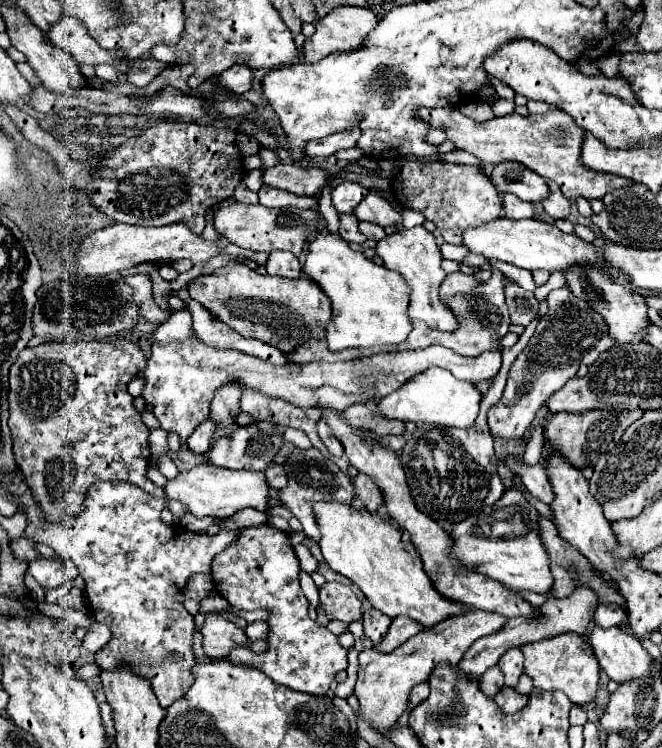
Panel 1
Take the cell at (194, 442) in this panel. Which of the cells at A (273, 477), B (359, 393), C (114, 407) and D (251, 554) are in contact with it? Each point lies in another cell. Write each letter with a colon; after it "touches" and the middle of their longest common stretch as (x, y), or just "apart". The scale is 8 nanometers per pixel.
A: apart
B: touches (195, 429)
C: apart
D: apart

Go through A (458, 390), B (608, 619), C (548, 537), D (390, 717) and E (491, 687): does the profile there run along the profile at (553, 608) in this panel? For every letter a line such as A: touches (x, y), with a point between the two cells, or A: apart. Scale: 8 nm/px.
A: apart
B: touches (594, 611)
C: touches (574, 592)
D: touches (480, 637)
E: touches (487, 669)

